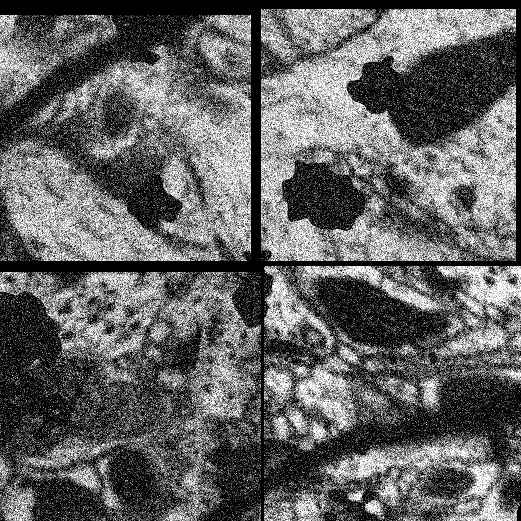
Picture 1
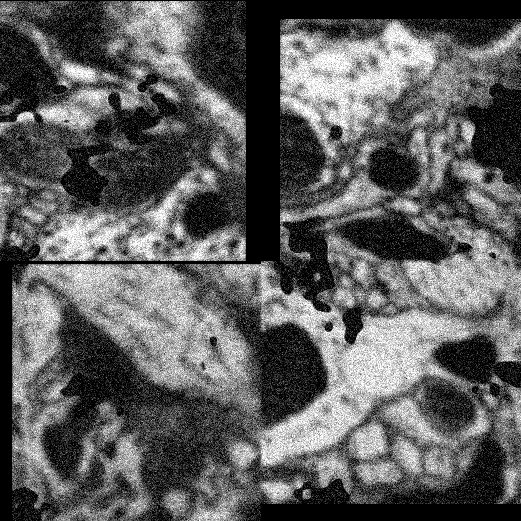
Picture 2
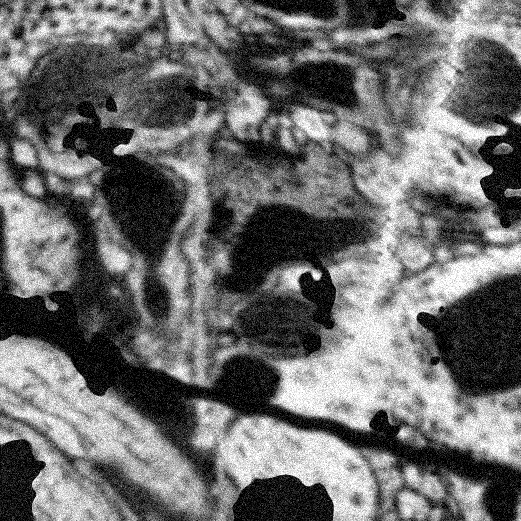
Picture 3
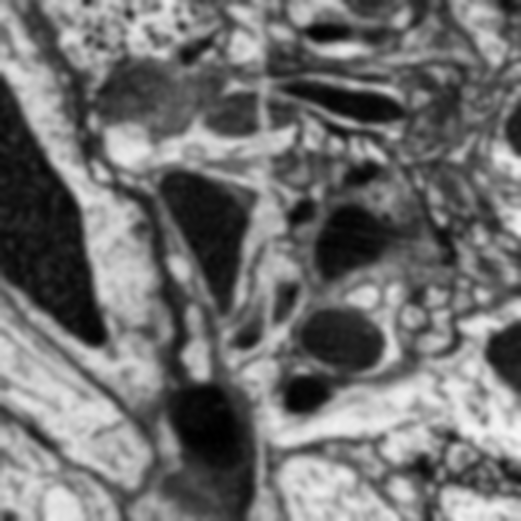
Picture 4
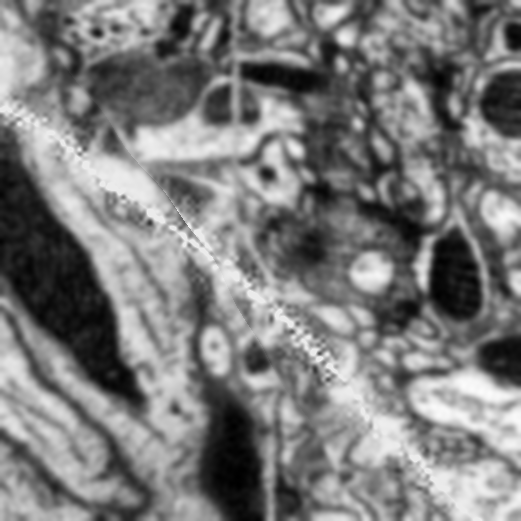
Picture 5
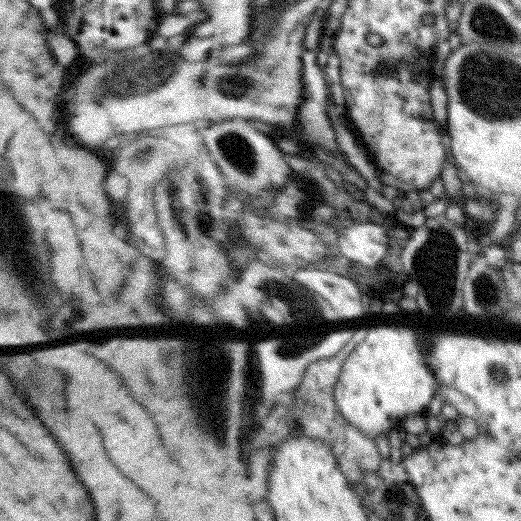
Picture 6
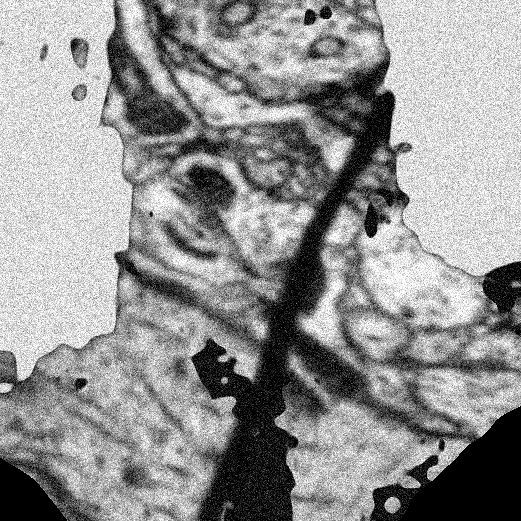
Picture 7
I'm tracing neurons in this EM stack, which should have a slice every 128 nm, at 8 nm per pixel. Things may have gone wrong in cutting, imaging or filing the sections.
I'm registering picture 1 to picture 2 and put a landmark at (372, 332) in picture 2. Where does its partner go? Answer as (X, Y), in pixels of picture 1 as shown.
(333, 130)

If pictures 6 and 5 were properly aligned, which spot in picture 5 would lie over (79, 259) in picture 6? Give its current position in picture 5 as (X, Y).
(139, 310)

